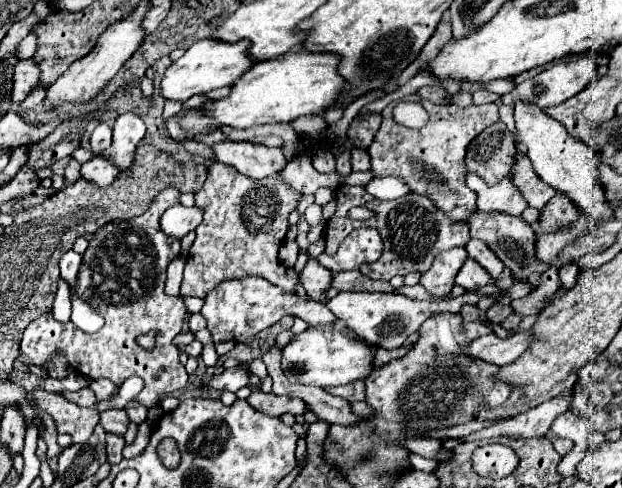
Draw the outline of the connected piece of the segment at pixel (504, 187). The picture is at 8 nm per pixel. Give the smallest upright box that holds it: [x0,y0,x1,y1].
[466,173,528,215]

